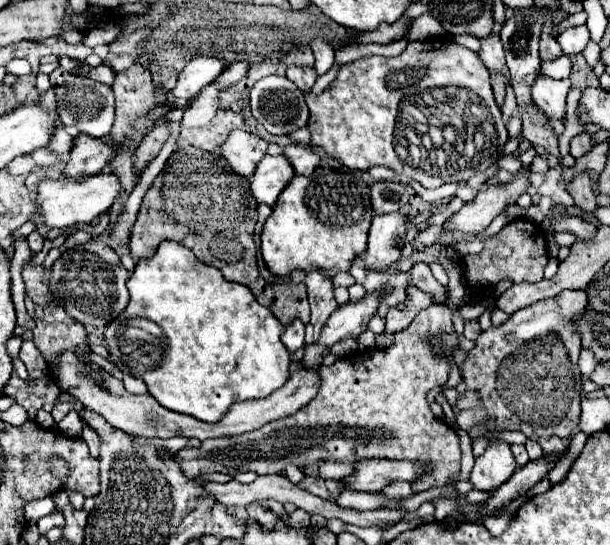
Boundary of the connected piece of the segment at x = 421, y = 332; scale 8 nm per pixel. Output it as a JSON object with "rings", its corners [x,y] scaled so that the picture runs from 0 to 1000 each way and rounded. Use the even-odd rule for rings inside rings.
{"rings":[[[707,558],[703,565],[690,569],[690,572],[680,580],[680,587],[670,594],[670,602],[651,609],[651,628],[648,628],[641,639],[634,639],[634,642],[608,642],[608,646],[598,646],[598,650],[582,650],[582,653],[575,653],[575,657],[556,657],[556,661],[552,661],[549,668],[543,668],[543,672],[523,672],[520,686],[523,686],[523,694],[526,694],[526,712],[523,712],[520,727],[513,730],[513,738],[507,738],[507,745],[497,745],[487,760],[480,760],[480,763],[474,763],[474,767],[448,771],[448,774],[428,782],[425,789],[402,793],[402,796],[395,796],[395,800],[343,804],[343,807],[330,811],[333,818],[326,818],[326,822],[300,822],[300,826],[293,826],[293,829],[280,829],[280,826],[274,826],[274,822],[261,822],[261,826],[264,826],[264,837],[284,840],[284,844],[297,855],[297,866],[300,866],[307,877],[330,877],[330,870],[346,870],[346,866],[362,866],[362,870],[385,873],[389,866],[402,866],[402,862],[415,862],[415,866],[421,866],[421,870],[464,870],[464,862],[467,862],[470,851],[484,851],[484,855],[493,859],[493,855],[503,855],[503,851],[510,851],[510,848],[516,848],[516,844],[562,844],[562,848],[575,848],[575,844],[589,844],[589,840],[592,840],[592,844],[595,844],[595,840],[641,840],[641,844],[644,844],[644,840],[667,840],[667,844],[684,844],[684,848],[697,848],[697,851],[707,851],[707,855],[710,855],[710,866],[703,866],[703,870],[697,870],[693,877],[687,877],[684,884],[677,884],[677,895],[680,895],[684,903],[703,899],[703,895],[710,895],[710,892],[730,892],[733,884],[739,884],[739,881],[749,873],[749,866],[752,866],[752,859],[756,859],[756,815],[752,815],[749,793],[739,789],[739,782],[733,782],[730,774],[716,771],[716,767],[707,760],[707,749],[703,749],[697,727],[700,727],[700,719],[703,719],[707,712],[716,712],[716,708],[723,708],[723,705],[733,701],[736,683],[739,683],[739,672],[743,672],[743,664],[733,657],[733,642],[743,642],[746,635],[752,635],[752,613],[749,613],[746,602],[743,602],[743,569],[739,569],[736,561],[730,561],[730,558]],[[710,617],[720,617],[720,624],[723,624],[723,650],[710,646],[710,635],[703,631],[703,620],[710,620]]]}

